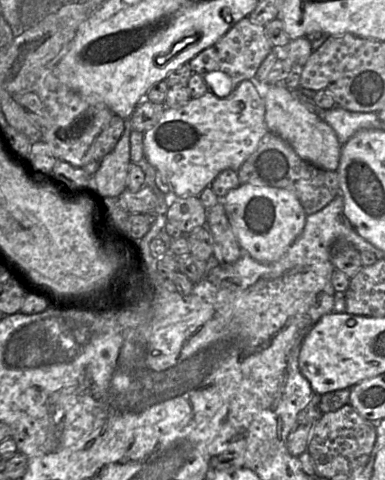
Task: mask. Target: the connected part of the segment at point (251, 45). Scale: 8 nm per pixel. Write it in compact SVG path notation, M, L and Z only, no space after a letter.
M249 16L242 18L232 26L213 45L204 49L188 65L193 73L200 74L205 78L208 89L212 86L210 77L225 77L231 83L239 83L244 80L251 80L265 58L273 48L267 37L263 25L254 23Z

